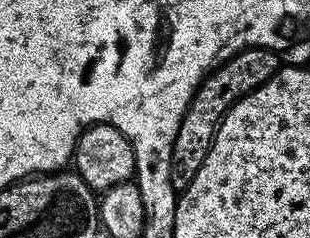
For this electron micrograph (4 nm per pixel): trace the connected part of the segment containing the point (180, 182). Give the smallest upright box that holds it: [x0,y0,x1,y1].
[171,46,280,188]

